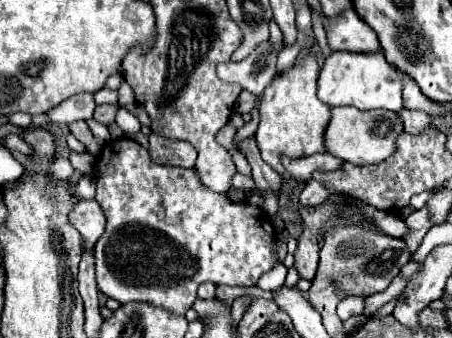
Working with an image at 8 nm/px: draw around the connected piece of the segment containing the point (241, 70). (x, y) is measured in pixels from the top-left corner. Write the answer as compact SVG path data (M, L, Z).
M262 41L244 61L218 63L216 73L226 83L238 83L242 89L262 95L266 85L276 75L276 57L278 57L278 51L274 43Z

